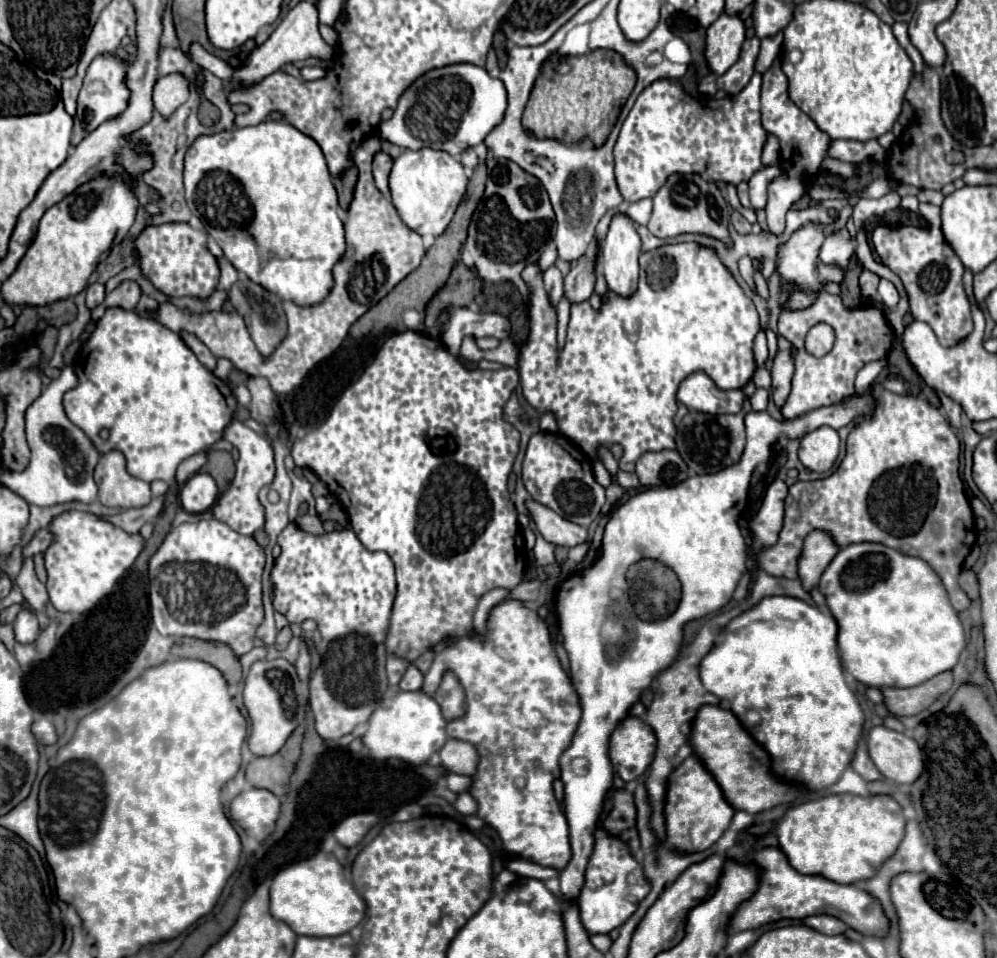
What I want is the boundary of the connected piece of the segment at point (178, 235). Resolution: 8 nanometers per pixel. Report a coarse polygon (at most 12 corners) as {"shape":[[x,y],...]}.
{"shape":[[188,223],[146,227],[140,267],[170,297],[218,283],[206,235]]}

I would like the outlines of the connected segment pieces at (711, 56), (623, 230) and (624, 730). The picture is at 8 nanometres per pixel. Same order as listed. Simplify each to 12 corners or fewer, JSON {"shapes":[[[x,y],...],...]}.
{"shapes":[[[720,15],[706,31],[706,63],[724,75],[746,39],[742,19]],[[616,215],[602,245],[608,291],[636,293],[640,237]],[[638,717],[610,735],[610,761],[624,783],[646,773],[654,731]]]}

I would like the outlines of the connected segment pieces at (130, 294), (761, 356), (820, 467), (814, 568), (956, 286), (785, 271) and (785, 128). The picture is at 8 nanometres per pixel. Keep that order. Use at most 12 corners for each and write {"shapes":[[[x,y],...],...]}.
{"shapes":[[[132,279],[122,281],[104,301],[92,309],[92,319],[106,307],[134,309],[142,289]],[[764,331],[756,335],[754,357],[756,365],[764,367],[768,359],[768,345]],[[832,427],[810,431],[798,457],[810,471],[828,471],[840,453]],[[826,531],[804,539],[798,573],[810,591],[834,559],[836,547]],[[881,224],[871,242],[902,279],[912,317],[942,347],[972,333],[964,265],[928,228]],[[852,193],[834,225],[804,225],[780,247],[778,271],[794,287],[786,307],[804,309],[844,271],[818,261],[824,235],[846,225]],[[776,61],[762,75],[762,125],[780,139],[768,229],[820,171],[830,137],[788,97]]]}

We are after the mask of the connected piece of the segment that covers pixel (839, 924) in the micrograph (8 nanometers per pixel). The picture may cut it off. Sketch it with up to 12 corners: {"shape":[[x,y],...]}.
{"shape":[[812,915],[804,925],[824,933],[840,935],[848,927],[832,915]]}

